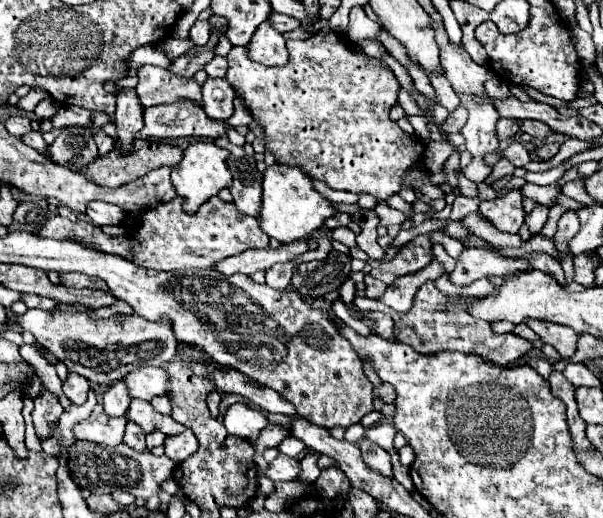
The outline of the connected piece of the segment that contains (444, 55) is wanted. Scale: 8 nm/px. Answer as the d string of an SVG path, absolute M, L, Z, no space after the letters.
M435 21L435 29L439 31L441 63L443 63L443 69L445 69L445 77L451 83L453 91L457 93L461 105L469 111L469 119L467 119L467 123L465 123L465 127L463 127L461 133L463 133L463 137L467 141L467 151L473 155L473 161L467 167L463 167L463 173L473 183L481 183L491 173L491 167L487 167L483 163L483 155L489 153L489 151L497 151L499 149L499 137L497 137L497 127L495 127L497 121L499 121L499 113L497 113L495 105L493 105L491 97L485 91L485 81L487 79L493 79L495 73L491 71L489 65L477 65L463 47L451 45L441 21Z

